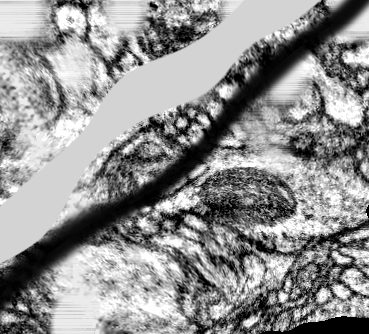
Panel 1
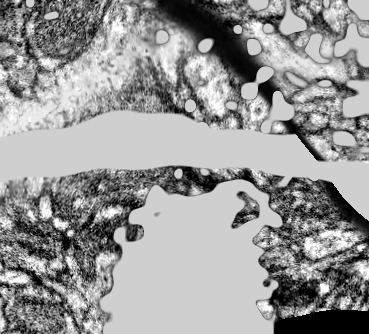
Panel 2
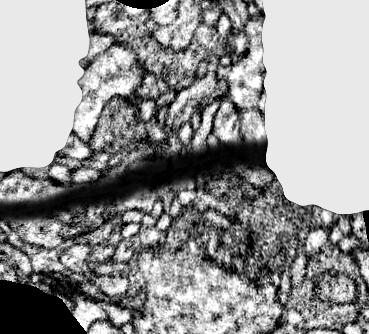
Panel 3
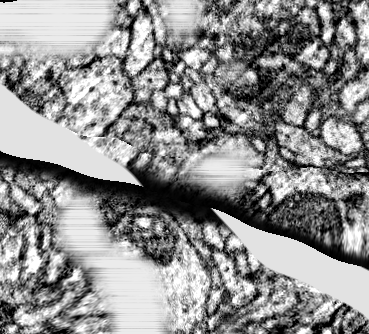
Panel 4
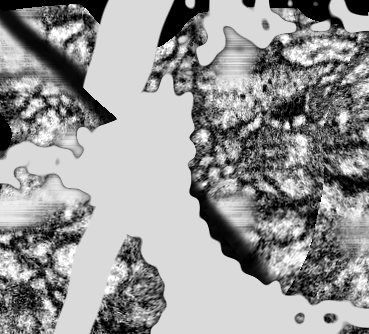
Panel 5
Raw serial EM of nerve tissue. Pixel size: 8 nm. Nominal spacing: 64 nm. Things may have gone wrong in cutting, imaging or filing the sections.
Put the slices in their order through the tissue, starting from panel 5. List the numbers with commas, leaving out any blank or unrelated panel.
5, 4, 1, 3, 2

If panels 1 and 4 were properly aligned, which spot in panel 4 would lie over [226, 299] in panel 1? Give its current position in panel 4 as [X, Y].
[232, 307]

